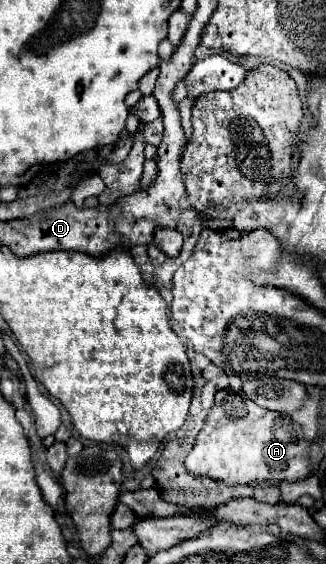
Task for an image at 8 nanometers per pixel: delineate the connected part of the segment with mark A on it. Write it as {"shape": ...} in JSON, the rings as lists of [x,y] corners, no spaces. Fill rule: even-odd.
{"shape":[[[217,390],[215,404],[209,410],[205,426],[187,456],[187,470],[195,476],[225,480],[227,484],[251,484],[271,480],[304,479],[309,474],[309,444],[301,428],[287,414],[271,412],[257,406],[241,390]]]}

